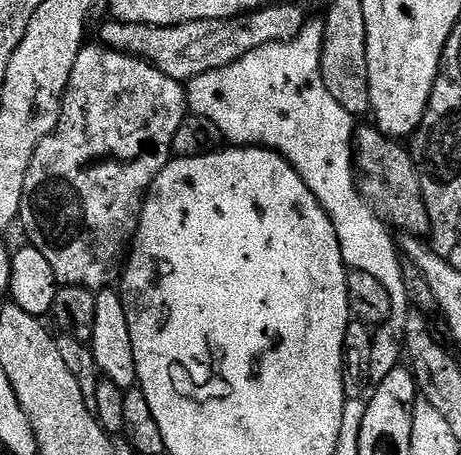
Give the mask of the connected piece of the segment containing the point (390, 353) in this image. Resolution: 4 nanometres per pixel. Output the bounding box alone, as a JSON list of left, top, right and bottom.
[185,21,409,384]

